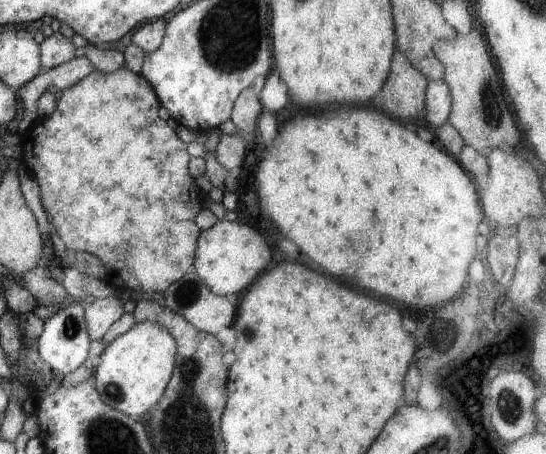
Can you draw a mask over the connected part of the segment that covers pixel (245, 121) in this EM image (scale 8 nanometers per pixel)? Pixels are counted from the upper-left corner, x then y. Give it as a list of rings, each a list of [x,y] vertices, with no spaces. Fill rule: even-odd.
[[[252,85],[239,92],[231,107],[230,120],[236,126],[238,132],[246,138],[253,134],[257,117],[262,112],[262,106],[258,96],[255,95]]]

